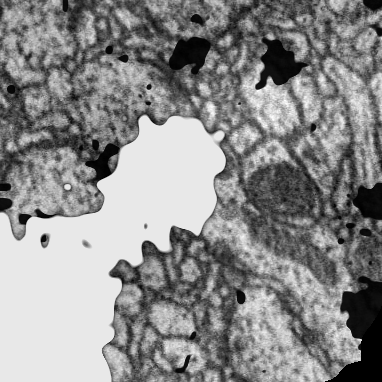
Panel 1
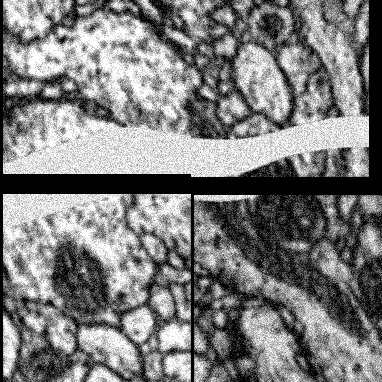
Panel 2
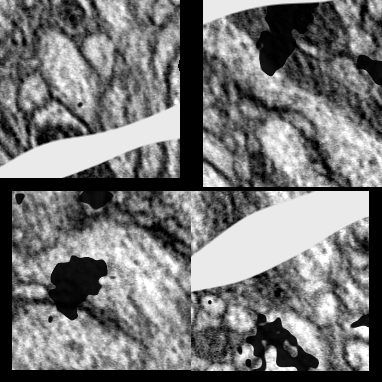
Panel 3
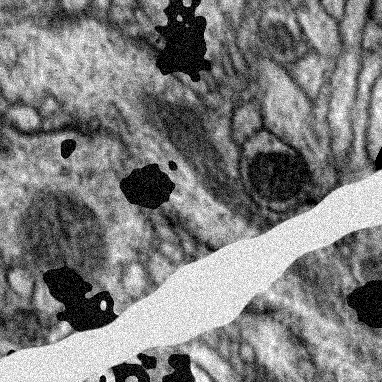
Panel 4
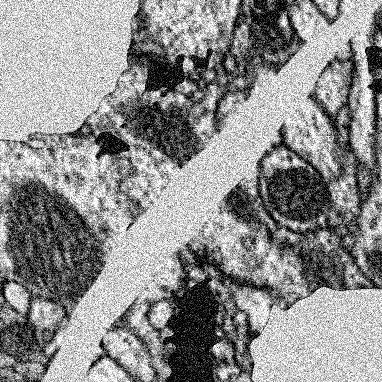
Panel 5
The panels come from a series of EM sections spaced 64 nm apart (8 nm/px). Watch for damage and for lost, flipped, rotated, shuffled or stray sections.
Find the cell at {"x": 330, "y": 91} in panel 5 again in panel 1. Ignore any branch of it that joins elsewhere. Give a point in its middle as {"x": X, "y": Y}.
{"x": 310, "y": 99}

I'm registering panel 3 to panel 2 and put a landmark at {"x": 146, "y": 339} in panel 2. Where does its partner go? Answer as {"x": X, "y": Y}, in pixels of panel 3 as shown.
{"x": 327, "y": 322}

